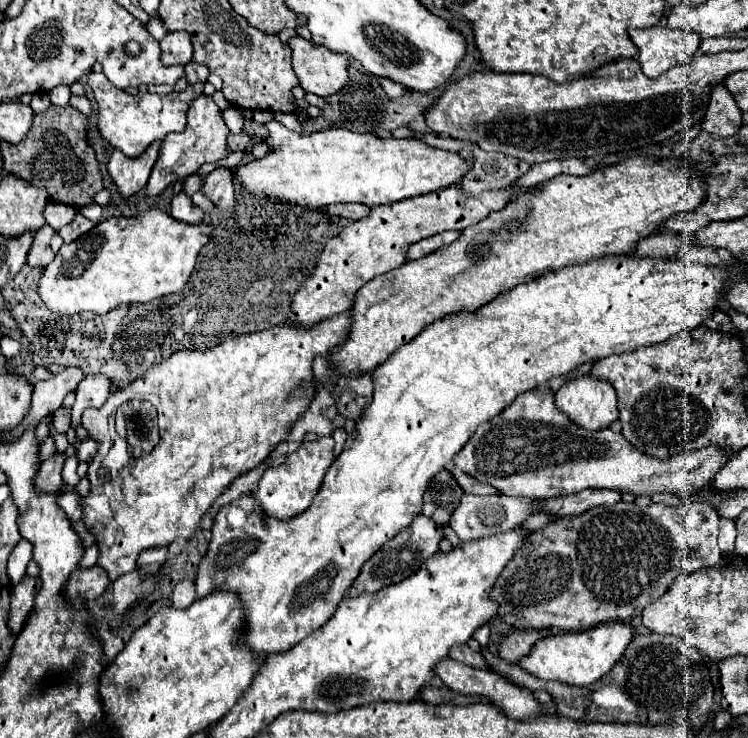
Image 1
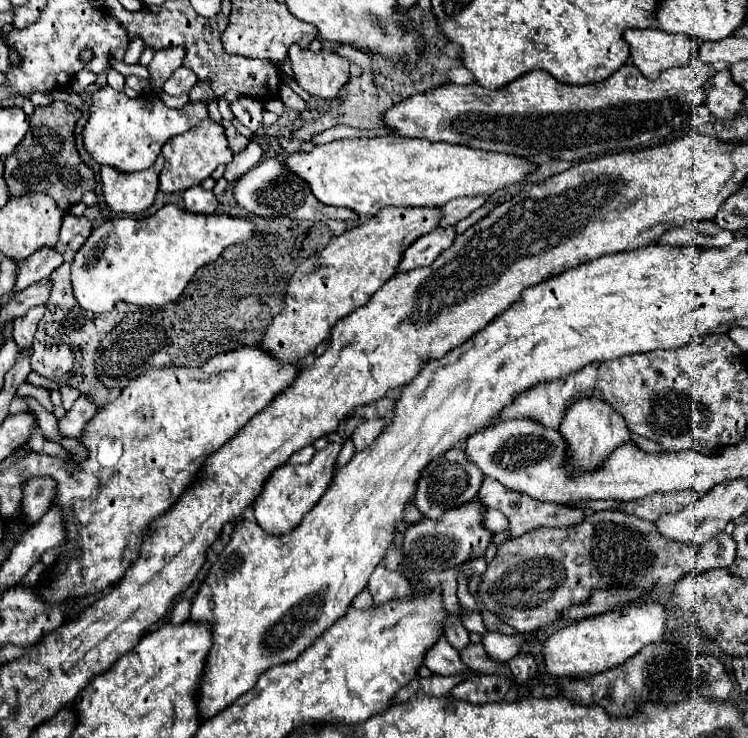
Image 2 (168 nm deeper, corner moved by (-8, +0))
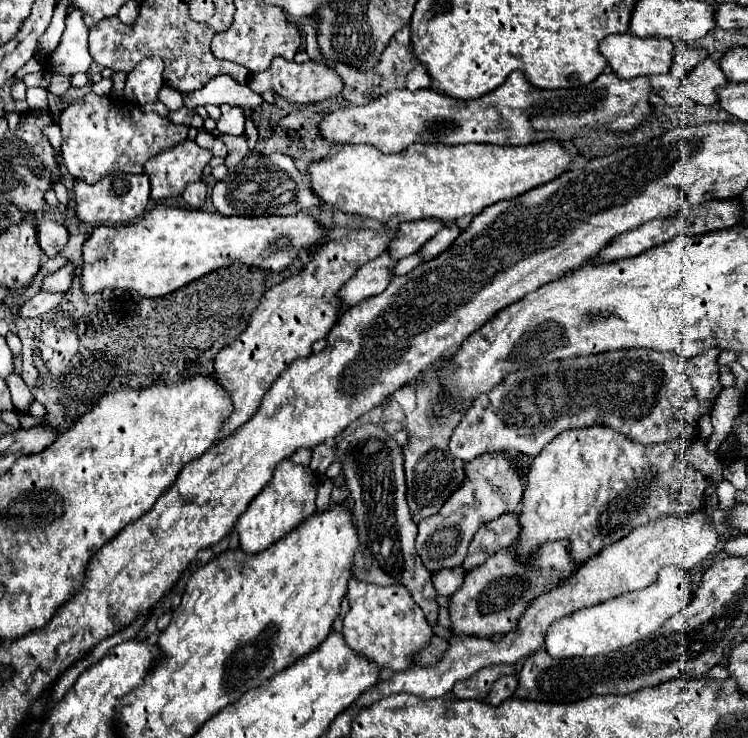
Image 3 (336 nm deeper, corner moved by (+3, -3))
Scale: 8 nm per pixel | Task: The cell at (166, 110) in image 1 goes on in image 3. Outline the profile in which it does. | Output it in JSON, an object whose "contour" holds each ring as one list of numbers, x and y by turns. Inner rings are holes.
{"contour":[[94,92,82,96,66,110,62,110,60,130,62,158,68,172,76,178,84,178,88,184,96,184,116,170,140,174,148,158,176,146,188,136,186,124,176,126,168,118,158,116,156,112,140,112,138,104,122,102,120,98,98,96]]}

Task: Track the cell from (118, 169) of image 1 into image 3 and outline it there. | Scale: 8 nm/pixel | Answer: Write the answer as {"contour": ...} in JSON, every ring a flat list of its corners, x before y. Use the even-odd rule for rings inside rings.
{"contour":[[112,172,104,180,96,184,88,184,76,180,76,214,86,224,122,224,138,218,150,198,150,180,142,174,128,174,128,172]]}

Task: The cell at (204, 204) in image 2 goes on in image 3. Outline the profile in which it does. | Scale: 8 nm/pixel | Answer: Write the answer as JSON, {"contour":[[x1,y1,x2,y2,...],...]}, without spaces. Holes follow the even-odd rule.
{"contour":[[198,180,194,184,188,184,182,198,190,208,202,208,202,204,206,200,206,184,202,180]]}

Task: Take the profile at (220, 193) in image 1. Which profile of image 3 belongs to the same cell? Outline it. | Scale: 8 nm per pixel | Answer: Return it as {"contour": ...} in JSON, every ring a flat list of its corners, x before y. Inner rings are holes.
{"contour":[[220,136,224,140,224,144,228,146,228,156,224,158,224,164,228,168,238,166,242,162,242,158,248,154,248,144,246,144,246,136]]}

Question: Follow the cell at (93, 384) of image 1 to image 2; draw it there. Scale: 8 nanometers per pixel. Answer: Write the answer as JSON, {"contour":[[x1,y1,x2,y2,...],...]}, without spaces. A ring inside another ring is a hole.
{"contour":[[79,397,73,403,73,407,59,419,57,423,59,433,63,433,63,437,77,439,93,415,95,415,95,403,85,397]]}

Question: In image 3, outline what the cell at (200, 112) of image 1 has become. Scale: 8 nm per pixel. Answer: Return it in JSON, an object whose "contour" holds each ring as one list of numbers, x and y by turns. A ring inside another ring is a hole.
{"contour":[[184,140,178,146,156,154,144,164,144,172,152,184,150,196,154,200,180,196,190,182,200,180,210,158,212,152,200,148,194,140]]}

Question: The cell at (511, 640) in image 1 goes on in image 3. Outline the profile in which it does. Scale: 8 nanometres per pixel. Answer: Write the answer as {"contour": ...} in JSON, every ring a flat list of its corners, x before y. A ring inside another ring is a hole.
{"contour":[[506,674,506,676,502,676,502,678,492,686,486,702,492,704,492,706,498,706,500,702,512,698,516,688,518,688,518,674]]}

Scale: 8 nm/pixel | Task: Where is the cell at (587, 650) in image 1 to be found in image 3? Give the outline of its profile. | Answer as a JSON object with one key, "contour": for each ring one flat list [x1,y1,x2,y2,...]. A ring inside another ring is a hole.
{"contour":[[664,568,660,570,658,580,646,590,622,594,604,604,578,610,560,622,554,622,546,632,546,652,552,658,594,658,626,648,632,642,656,632,668,618,672,618,672,614,678,614,690,602,690,594,690,578,684,576,680,568]]}

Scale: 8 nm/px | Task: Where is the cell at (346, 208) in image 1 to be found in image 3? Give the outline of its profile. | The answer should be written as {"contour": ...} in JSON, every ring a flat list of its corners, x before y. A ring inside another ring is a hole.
{"contour":[[280,152,270,156,246,156,240,166,228,170,228,176,222,182,216,182,212,202,224,216,296,216,298,212,310,212,312,208,322,206,294,162]]}

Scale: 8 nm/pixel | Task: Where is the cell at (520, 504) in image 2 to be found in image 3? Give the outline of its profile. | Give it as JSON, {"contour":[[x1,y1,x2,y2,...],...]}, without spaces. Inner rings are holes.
{"contour":[[506,512,500,518,494,518,484,526,480,526,480,530,476,532,476,538,472,540,472,546,468,548,468,558,464,560,462,566,466,570,472,570,484,564,484,560,492,556,496,550,516,542,520,534,518,520,520,520,518,512]]}

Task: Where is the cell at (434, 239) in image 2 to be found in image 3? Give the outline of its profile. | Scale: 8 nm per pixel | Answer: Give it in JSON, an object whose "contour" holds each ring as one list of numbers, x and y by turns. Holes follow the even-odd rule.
{"contour":[[388,252,380,254,376,260,364,264,344,286,340,292,340,300,344,306,354,306,374,294,380,294,386,290,388,282,392,282,396,258,392,258]]}

